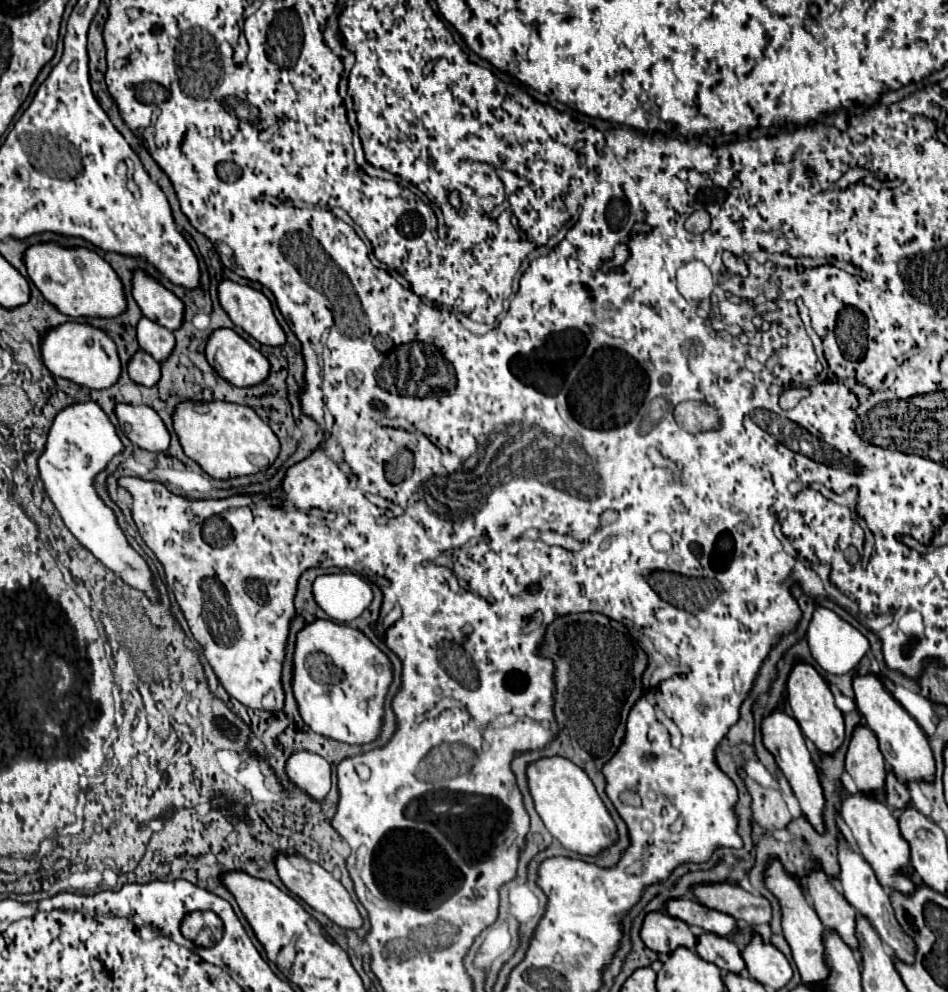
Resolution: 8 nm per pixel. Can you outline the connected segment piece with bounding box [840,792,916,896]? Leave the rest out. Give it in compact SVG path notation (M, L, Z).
M844 794L842 796L842 810L840 816L844 822L850 826L860 852L864 860L872 866L878 882L892 892L902 892L902 894L914 894L916 884L912 882L910 874L914 872L910 864L910 844L902 838L898 820L888 812L886 804L880 800L870 800L870 796L858 794Z

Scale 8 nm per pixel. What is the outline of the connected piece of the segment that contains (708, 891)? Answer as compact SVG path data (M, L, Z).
M696 886L694 896L708 908L718 908L720 912L726 912L748 924L768 924L772 920L772 904L764 896L754 896L740 886Z

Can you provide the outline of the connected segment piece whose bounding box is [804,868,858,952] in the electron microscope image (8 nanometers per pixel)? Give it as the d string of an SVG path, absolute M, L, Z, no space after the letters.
M818 868L804 880L806 896L826 930L836 932L854 952L858 952L856 938L856 908L838 894L832 880Z

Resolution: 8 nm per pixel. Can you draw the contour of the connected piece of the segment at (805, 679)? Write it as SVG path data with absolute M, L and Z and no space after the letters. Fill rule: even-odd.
M796 664L790 678L788 678L788 704L794 712L802 734L814 742L818 752L834 754L844 742L844 716L834 704L834 696L822 676L806 664Z

